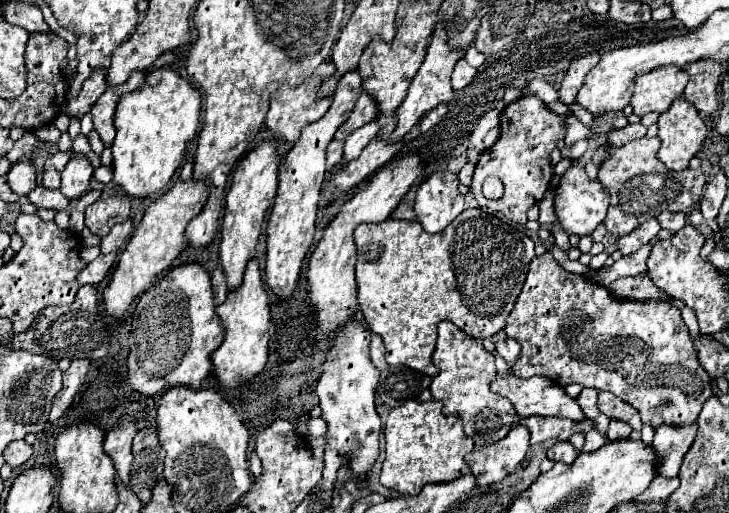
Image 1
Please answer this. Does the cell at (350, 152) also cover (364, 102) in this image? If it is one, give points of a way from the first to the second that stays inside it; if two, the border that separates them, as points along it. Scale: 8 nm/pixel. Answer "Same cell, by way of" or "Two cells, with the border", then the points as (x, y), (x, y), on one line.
Two cells, with the border (344, 141), (350, 133), (377, 120)

